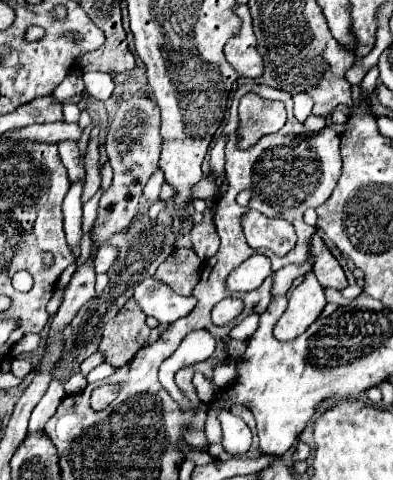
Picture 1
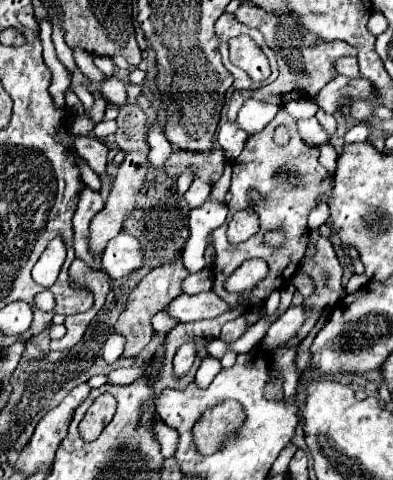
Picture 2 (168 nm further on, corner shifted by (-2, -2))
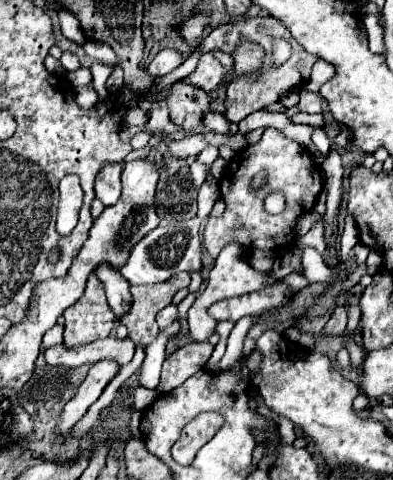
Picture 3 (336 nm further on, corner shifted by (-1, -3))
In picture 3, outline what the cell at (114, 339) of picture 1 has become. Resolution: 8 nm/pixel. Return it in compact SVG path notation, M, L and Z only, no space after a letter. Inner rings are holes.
M182 273L182 277L170 277L162 283L154 285L136 285L130 287L132 293L132 305L124 317L120 317L120 325L128 329L128 337L136 345L150 345L158 337L158 325L156 325L156 313L170 305L172 297L188 287L190 275Z

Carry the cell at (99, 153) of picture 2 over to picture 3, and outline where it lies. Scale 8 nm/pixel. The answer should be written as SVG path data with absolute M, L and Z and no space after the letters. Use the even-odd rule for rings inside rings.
M110 163L110 165L104 165L96 175L96 183L94 183L96 197L106 207L114 205L114 201L118 201L118 197L120 197L120 189L122 189L120 173L122 173L122 165Z

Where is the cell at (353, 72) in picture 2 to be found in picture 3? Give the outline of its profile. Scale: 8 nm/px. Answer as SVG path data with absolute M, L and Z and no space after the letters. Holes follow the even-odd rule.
M320 59L320 61L314 65L314 69L312 69L312 77L310 77L310 81L306 83L306 89L308 89L308 91L318 91L318 89L320 89L326 81L330 81L334 75L336 75L336 67L334 67L332 63Z

